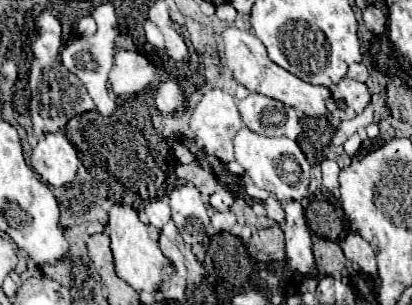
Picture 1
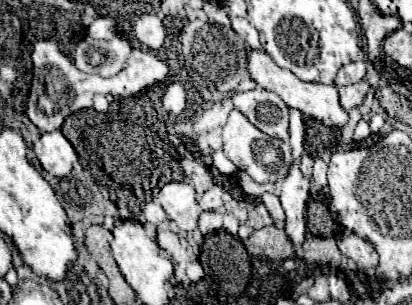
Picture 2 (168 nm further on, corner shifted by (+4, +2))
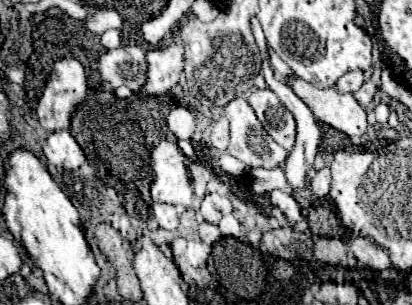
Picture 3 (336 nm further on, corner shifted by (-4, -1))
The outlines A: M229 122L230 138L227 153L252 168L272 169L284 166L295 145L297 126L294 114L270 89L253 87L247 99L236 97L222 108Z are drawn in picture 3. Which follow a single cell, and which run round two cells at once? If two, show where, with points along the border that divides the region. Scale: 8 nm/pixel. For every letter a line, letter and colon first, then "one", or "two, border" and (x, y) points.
A: two, border (247, 99), (265, 132), (288, 152)

